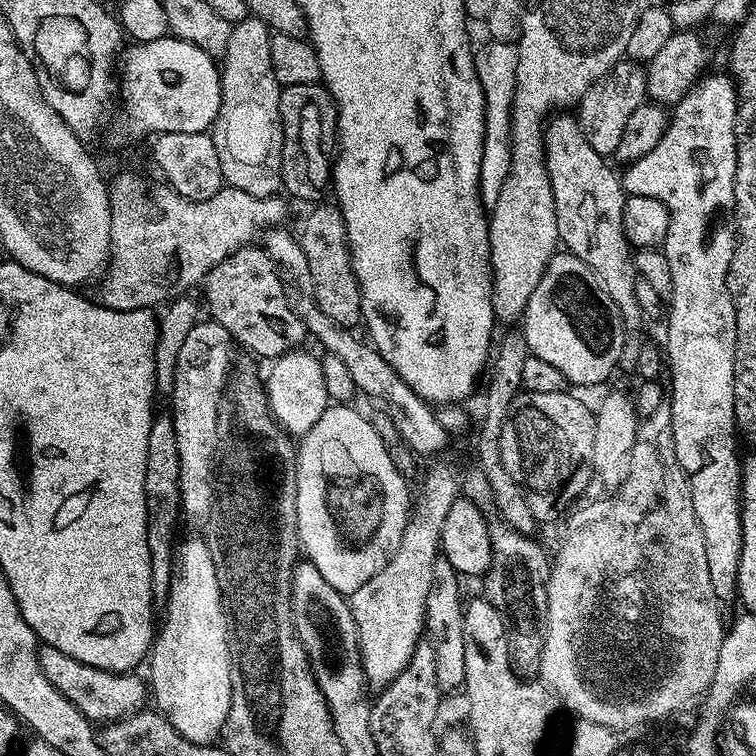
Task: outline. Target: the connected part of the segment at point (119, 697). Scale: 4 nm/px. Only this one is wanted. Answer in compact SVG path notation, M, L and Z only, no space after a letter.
M44 644L39 649L39 658L41 670L55 690L60 691L85 718L97 725L103 726L114 720L124 720L145 707L146 684L143 679L140 681L136 674L107 672L101 668L86 666L78 662L78 658L70 658L70 654L62 654L62 650L49 644Z

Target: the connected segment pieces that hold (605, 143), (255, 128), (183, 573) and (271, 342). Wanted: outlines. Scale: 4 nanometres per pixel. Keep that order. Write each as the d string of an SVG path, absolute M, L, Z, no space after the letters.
M627 58L620 59L597 84L590 86L578 105L578 119L582 134L586 134L586 142L590 142L600 156L608 158L615 153L630 114L634 114L634 110L645 103L647 94L645 65Z
M249 14L245 20L232 25L232 33L222 57L220 69L220 109L210 133L217 150L223 183L230 188L246 190L254 198L275 196L281 191L280 167L284 127L280 121L281 85L274 78L274 66L270 66L270 42L273 33L266 22Z
M199 535L189 540L181 539L174 548L172 561L172 585L167 600L163 601L164 621L159 621L154 632L150 655L146 660L150 696L156 699L155 707L186 738L195 744L216 744L221 739L224 723L230 714L230 650L226 634L226 618L218 586L218 574L214 574L214 558L210 558L208 543Z
M245 246L234 250L234 254L227 256L218 266L214 266L204 277L202 289L208 299L208 308L211 319L218 321L237 345L242 344L256 356L265 356L268 362L277 356L299 349L303 340L306 340L304 324L300 315L296 313L293 301L290 299L289 289L282 279L275 262L269 258L260 246Z

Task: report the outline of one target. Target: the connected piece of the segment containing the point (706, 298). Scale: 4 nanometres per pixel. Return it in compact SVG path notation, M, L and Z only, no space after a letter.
M709 74L701 75L700 79L692 85L692 89L686 93L683 98L678 101L675 106L671 109L670 119L668 122L668 128L664 132L662 142L658 142L658 146L654 146L654 150L650 150L650 154L645 154L643 158L638 158L633 164L627 165L622 172L622 183L624 185L624 191L628 196L641 196L642 198L658 198L658 202L662 202L662 206L666 206L666 210L670 214L670 230L666 230L666 238L662 245L662 251L666 262L670 262L670 278L672 279L672 290L670 293L670 303L666 308L666 321L668 320L668 352L666 348L666 364L672 367L672 397L670 397L670 403L672 406L672 433L674 434L674 454L678 458L678 466L682 466L682 470L686 474L688 479L688 485L690 486L690 502L694 502L694 518L698 518L698 526L702 530L702 542L706 545L706 566L710 566L710 582L714 586L714 590L718 594L729 594L735 593L736 590L736 579L738 578L738 558L742 558L742 524L740 518L740 469L741 455L736 454L736 436L738 440L738 429L736 426L736 403L734 402L734 358L736 357L736 311L734 310L734 302L732 301L732 295L728 289L728 271L730 270L730 262L732 261L732 255L736 249L736 199L734 198L734 174L736 173L736 142L738 139L738 121L736 118L736 109L738 107L738 101L736 99L736 84L734 83L731 75L724 74L724 76L708 76Z

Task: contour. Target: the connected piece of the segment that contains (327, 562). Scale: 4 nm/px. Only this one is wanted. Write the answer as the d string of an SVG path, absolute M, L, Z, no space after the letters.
M329 403L322 418L299 441L296 454L300 547L307 560L318 566L318 574L334 590L345 594L358 590L362 582L370 582L390 562L398 542L402 542L410 515L410 492L408 496L408 486L392 461L393 449L378 434L375 423L352 407L356 406Z

